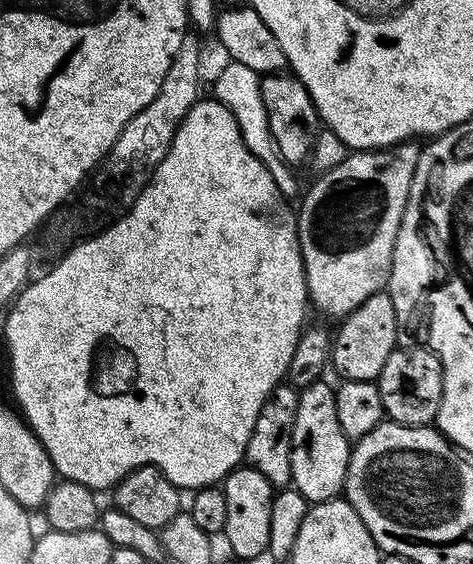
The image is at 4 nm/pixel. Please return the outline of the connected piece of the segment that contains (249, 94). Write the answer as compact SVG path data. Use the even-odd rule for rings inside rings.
M230 60L218 72L214 80L213 99L219 100L228 110L232 110L232 118L236 118L236 126L240 126L240 138L244 138L244 146L264 166L268 166L268 174L272 174L272 182L276 182L280 194L287 198L294 198L299 195L298 180L293 176L291 165L284 162L276 142L272 138L272 130L268 126L268 110L264 110L264 98L260 98L260 76L250 69L249 66L240 66L240 62Z

